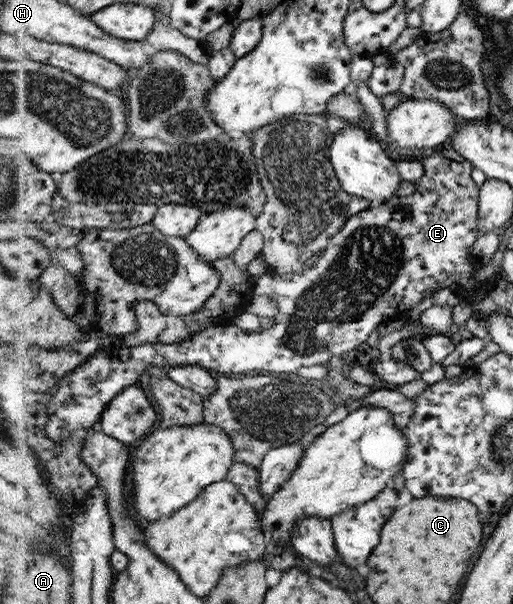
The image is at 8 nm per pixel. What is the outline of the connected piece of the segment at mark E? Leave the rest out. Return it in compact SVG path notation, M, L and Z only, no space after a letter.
M450 146L441 147L440 149L434 149L429 151L427 154L420 157L420 162L423 163L423 168L425 173L421 178L417 179L415 183L415 191L413 193L404 196L404 197L393 197L389 199L388 202L384 204L374 203L367 210L358 213L354 217L350 217L347 222L345 222L343 228L335 236L331 238L328 246L324 250L324 253L318 258L315 262L313 268L305 270L305 274L285 274L284 276L273 275L266 273L260 276L255 276L255 290L253 295L265 295L271 298L276 306L279 308L277 314L274 316L275 321L273 325L264 326L261 330L255 332L248 332L231 323L226 323L223 325L217 325L203 329L199 333L195 333L193 337L183 341L183 343L145 343L139 346L127 347L124 345L113 346L112 350L107 350L107 352L101 350L93 358L89 359L79 365L73 373L67 375L67 377L59 381L59 385L52 392L53 399L49 403L49 413L51 414L51 419L47 423L47 434L55 440L55 442L67 442L67 440L75 440L78 437L81 437L83 434L86 434L89 431L89 428L93 428L97 422L102 422L103 414L105 410L108 410L108 405L124 392L125 389L128 389L132 385L137 385L141 382L147 380L147 372L149 368L153 366L159 366L165 369L168 373L173 366L193 366L193 364L203 366L207 370L217 370L220 375L222 374L237 374L237 375L248 375L253 374L253 372L271 372L271 374L288 374L295 373L297 370L303 367L310 367L315 365L324 365L326 366L329 360L332 360L335 357L342 357L343 352L351 352L355 346L359 346L361 342L367 340L367 336L379 326L379 324L386 324L387 322L393 319L393 316L399 312L399 308L411 308L417 303L424 300L425 295L429 295L429 292L433 291L435 287L441 288L451 288L453 284L459 284L463 288L467 288L467 293L461 295L464 301L471 301L473 299L477 300L483 297L485 294L489 294L489 290L492 289L493 284L491 281L481 282L475 281L475 264L471 260L471 254L469 254L469 248L475 250L477 237L480 236L479 231L479 200L480 200L480 187L471 179L471 171L473 170L472 163L468 159L463 158L461 154L453 151Z

